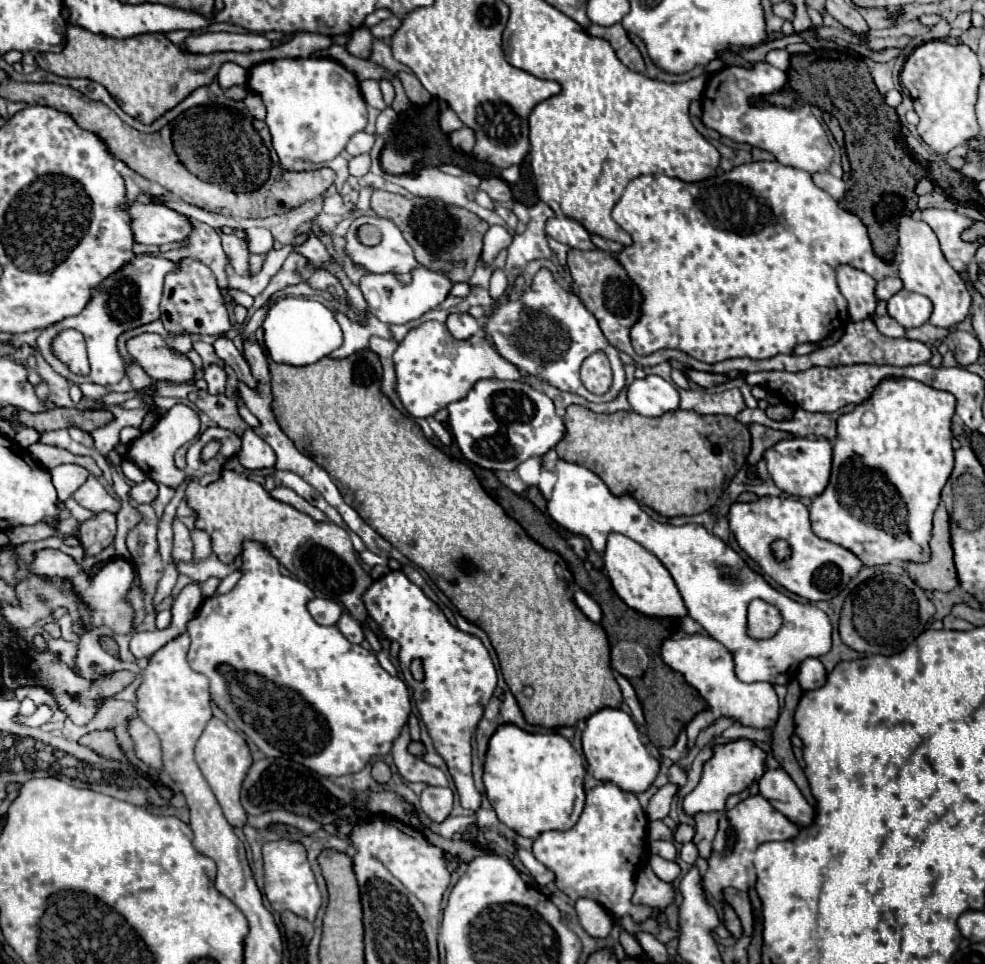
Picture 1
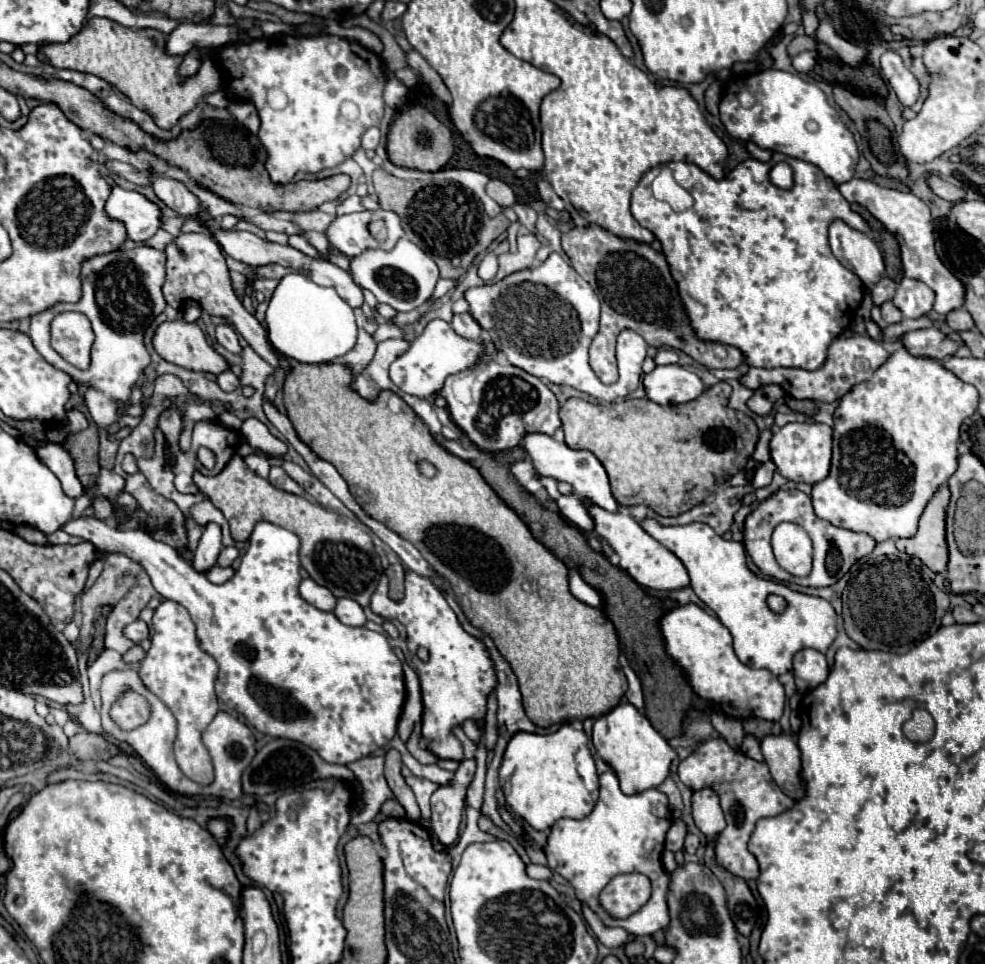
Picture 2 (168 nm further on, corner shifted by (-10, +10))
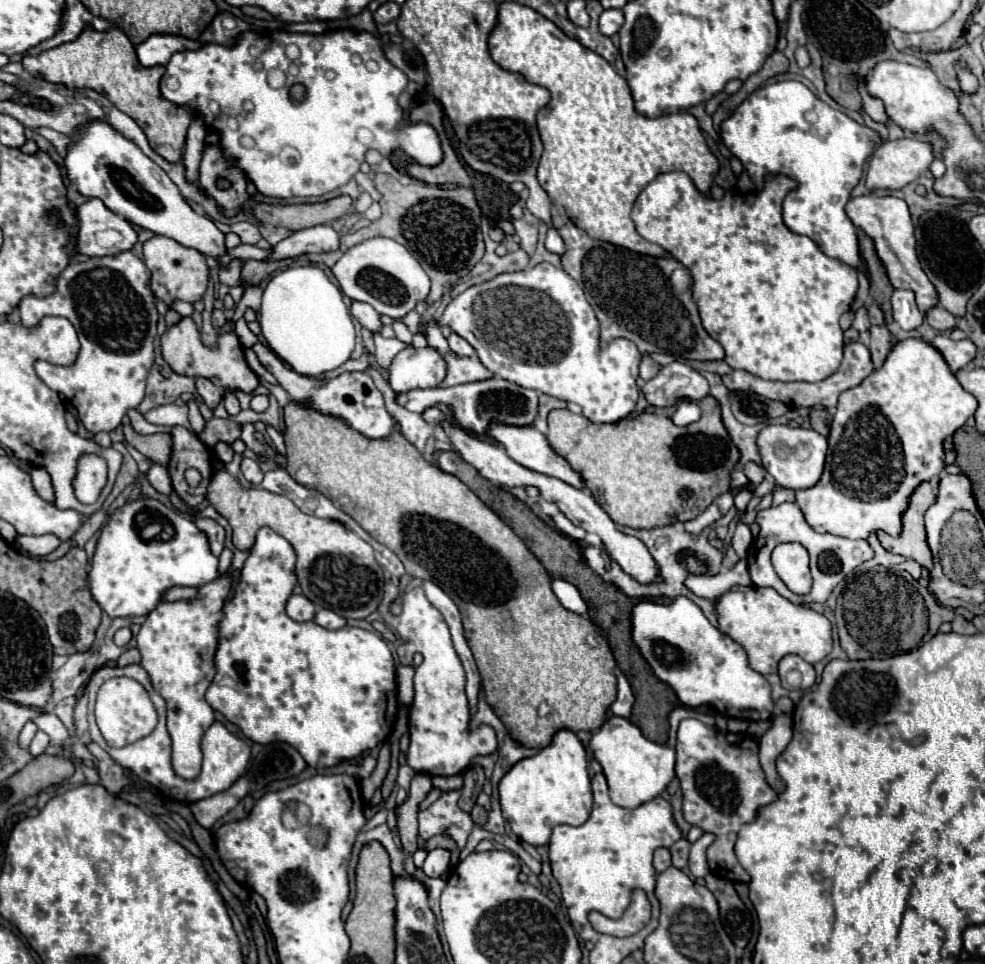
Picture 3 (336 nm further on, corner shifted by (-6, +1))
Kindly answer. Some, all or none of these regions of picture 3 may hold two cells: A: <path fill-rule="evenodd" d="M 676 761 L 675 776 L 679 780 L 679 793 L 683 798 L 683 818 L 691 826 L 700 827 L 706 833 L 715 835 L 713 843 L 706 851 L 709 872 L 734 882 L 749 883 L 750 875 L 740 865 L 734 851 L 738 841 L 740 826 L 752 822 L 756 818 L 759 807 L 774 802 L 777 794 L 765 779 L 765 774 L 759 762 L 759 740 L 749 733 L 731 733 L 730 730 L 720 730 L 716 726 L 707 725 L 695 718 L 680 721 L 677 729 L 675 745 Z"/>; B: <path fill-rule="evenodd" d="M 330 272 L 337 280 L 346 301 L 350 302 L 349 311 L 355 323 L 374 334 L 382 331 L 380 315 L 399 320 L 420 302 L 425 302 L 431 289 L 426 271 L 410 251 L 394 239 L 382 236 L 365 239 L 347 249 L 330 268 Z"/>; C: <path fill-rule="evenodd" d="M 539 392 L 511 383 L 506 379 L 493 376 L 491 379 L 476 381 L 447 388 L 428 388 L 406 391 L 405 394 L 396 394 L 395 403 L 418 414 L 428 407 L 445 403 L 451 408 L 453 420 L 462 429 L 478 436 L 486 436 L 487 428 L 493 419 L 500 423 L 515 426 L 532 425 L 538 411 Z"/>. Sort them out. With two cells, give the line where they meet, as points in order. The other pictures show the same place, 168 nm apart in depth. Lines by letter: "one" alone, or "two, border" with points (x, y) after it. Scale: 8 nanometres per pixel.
A: one
B: two, border (350, 302), (353, 300), (367, 302), (379, 315)
C: one

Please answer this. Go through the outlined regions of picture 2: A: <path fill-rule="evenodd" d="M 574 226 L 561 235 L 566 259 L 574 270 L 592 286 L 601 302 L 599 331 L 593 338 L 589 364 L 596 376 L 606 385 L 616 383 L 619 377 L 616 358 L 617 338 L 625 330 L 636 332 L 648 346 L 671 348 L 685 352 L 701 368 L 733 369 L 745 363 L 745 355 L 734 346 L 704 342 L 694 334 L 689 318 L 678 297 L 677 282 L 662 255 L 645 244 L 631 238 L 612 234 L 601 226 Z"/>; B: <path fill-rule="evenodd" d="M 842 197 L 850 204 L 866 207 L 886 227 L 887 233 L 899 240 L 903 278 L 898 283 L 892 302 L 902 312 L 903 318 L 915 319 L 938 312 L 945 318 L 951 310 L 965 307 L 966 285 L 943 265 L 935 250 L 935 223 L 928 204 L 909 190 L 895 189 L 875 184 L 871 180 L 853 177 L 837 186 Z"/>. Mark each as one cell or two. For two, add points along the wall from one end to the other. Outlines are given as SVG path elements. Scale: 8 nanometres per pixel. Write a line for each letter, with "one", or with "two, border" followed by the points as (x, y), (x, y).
A: one
B: two, border (903, 277), (919, 279), (933, 291), (933, 311)

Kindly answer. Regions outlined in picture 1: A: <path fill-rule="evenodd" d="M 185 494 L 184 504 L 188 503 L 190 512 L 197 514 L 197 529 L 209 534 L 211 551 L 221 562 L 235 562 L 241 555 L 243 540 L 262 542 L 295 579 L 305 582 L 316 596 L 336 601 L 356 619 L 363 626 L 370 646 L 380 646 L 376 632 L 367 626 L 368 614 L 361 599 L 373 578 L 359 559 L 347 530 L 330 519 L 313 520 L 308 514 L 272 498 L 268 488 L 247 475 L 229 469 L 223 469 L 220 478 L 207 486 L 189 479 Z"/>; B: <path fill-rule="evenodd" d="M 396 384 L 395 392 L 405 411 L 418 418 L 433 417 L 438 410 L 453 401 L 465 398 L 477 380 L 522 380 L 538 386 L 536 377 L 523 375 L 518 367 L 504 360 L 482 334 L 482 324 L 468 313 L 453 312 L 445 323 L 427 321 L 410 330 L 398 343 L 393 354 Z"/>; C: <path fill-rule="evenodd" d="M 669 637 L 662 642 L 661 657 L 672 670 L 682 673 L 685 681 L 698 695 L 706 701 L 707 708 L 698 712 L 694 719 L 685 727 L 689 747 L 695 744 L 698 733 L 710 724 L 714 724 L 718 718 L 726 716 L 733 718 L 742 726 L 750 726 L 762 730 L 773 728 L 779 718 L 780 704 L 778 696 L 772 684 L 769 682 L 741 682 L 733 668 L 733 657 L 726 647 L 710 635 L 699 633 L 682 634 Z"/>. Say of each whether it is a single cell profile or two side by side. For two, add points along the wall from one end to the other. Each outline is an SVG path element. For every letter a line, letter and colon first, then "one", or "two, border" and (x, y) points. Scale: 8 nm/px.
A: one
B: two, border (445, 323), (445, 328), (457, 339), (466, 339), (471, 335), (481, 334)
C: one

